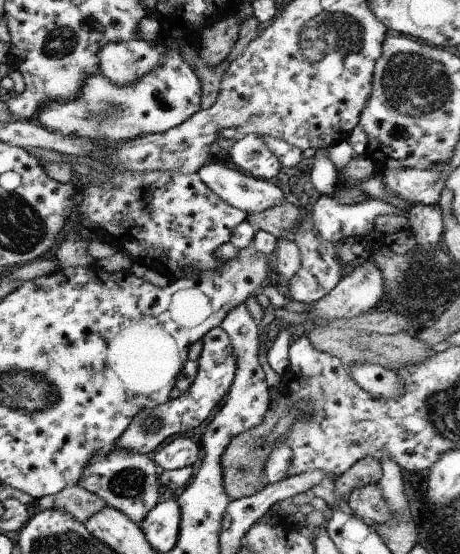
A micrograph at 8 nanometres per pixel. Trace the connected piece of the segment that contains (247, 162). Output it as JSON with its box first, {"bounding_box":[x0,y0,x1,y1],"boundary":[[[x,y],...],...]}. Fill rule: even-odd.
{"bounding_box":[228,133,282,181],"boundary":[[[249,133],[244,137],[239,136],[228,152],[233,164],[243,173],[266,181],[276,181],[282,164],[262,135]]]}

